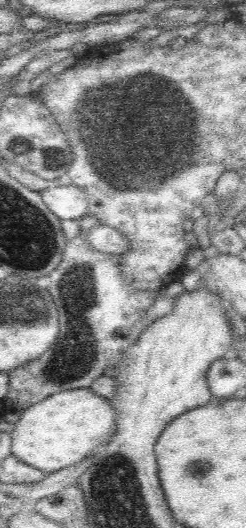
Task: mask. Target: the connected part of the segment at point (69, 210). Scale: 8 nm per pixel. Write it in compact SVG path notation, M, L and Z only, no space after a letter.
M55 186L41 191L43 203L62 220L79 220L87 212L83 191L75 186Z

